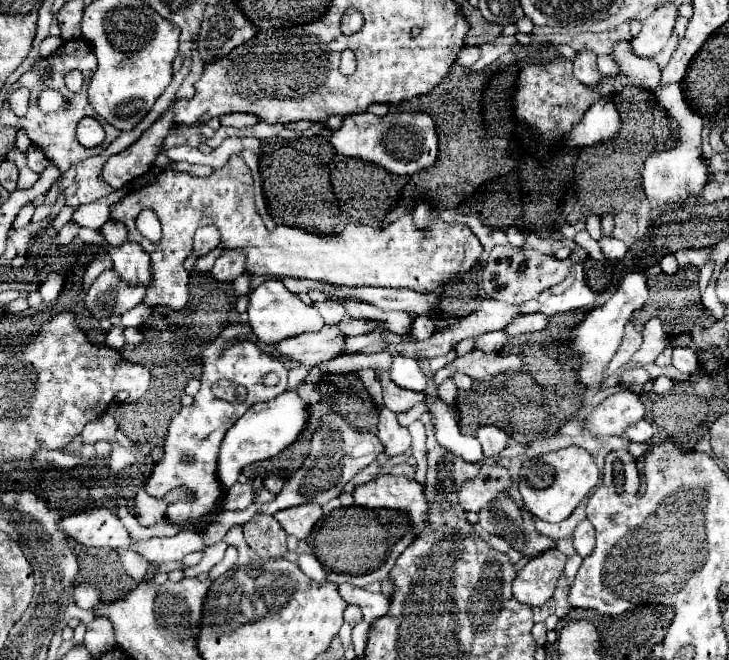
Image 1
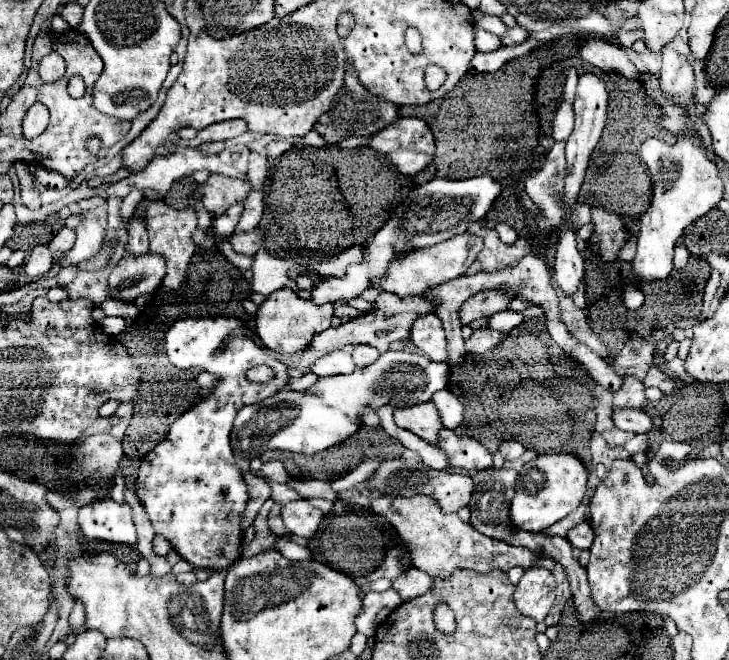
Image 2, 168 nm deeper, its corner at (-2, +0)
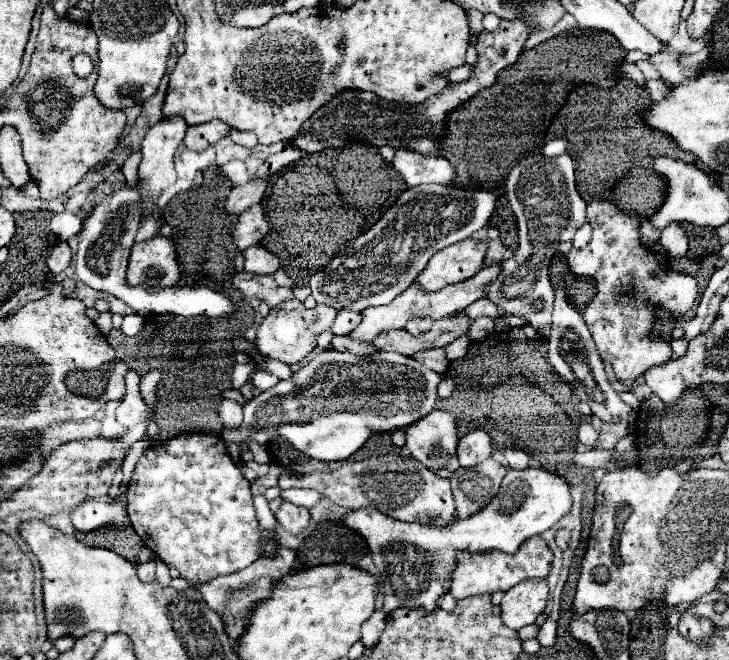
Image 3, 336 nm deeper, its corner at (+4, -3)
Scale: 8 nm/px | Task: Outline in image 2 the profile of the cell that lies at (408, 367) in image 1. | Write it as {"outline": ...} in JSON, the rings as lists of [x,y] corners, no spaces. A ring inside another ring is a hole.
{"outline":[[[386,351],[376,363],[364,369],[356,367],[350,375],[324,377],[308,391],[282,389],[262,403],[246,405],[238,411],[236,419],[264,419],[264,433],[252,425],[248,427],[248,433],[244,433],[248,437],[234,439],[236,463],[240,471],[246,473],[250,461],[270,449],[308,455],[324,451],[360,429],[360,415],[366,405],[378,409],[384,403],[392,403],[392,407],[408,407],[430,401],[436,391],[448,387],[448,377],[450,367],[446,363],[434,363],[422,355],[406,351]]]}

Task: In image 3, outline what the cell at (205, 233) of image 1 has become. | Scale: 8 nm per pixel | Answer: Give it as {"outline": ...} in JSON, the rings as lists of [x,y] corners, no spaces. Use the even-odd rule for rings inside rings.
{"outline":[[[270,176],[266,178],[256,178],[256,180],[250,180],[242,186],[236,186],[232,188],[228,200],[226,200],[226,212],[228,214],[242,214],[250,204],[256,204],[264,198],[264,192],[268,188],[268,182],[270,182]]]}

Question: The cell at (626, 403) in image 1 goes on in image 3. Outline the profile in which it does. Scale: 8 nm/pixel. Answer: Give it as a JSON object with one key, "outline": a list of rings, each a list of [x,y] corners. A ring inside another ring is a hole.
{"outline":[[[610,200],[590,202],[588,222],[594,228],[592,242],[582,250],[572,248],[566,254],[568,266],[576,276],[590,276],[598,284],[596,296],[584,308],[582,316],[592,332],[600,358],[610,362],[616,378],[626,386],[634,386],[636,378],[648,368],[672,358],[669,342],[650,338],[656,310],[660,308],[670,314],[686,312],[694,306],[698,296],[698,286],[692,276],[674,272],[668,260],[660,262],[648,246],[642,246],[640,220],[640,216],[622,212]]]}

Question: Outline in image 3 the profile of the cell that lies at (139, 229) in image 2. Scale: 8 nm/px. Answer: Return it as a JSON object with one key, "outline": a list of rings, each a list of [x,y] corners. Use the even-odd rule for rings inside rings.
{"outline":[[[164,116],[160,122],[156,122],[144,136],[142,140],[142,162],[138,168],[138,176],[140,176],[140,190],[144,192],[144,218],[148,218],[148,214],[154,210],[158,196],[162,194],[162,190],[166,190],[170,184],[176,182],[176,170],[174,170],[174,154],[180,146],[180,142],[184,140],[186,134],[186,122],[182,122],[182,116]]]}

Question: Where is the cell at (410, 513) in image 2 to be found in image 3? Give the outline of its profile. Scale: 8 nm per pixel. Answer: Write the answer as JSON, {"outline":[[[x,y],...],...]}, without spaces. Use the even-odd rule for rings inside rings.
{"outline":[[[540,536],[526,540],[516,554],[502,554],[502,552],[488,552],[488,554],[474,554],[458,552],[456,570],[450,580],[450,594],[454,598],[470,598],[478,594],[494,594],[498,590],[510,590],[512,586],[520,584],[528,578],[546,578],[552,568],[552,550]]]}

